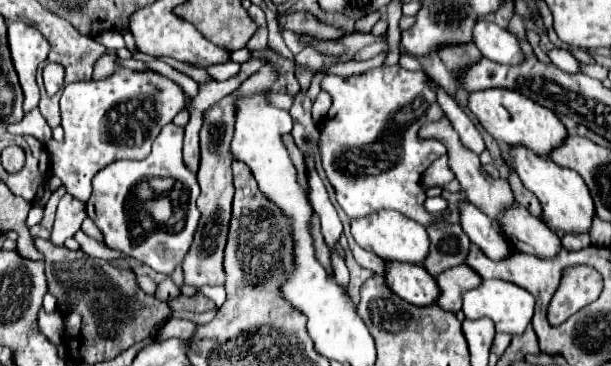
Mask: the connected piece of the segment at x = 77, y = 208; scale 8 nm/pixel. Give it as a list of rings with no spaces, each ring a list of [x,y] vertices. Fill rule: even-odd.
[[[64,194],[60,204],[58,204],[56,222],[54,222],[54,230],[52,230],[50,240],[54,244],[62,246],[66,238],[72,238],[80,230],[80,224],[82,224],[84,218],[86,218],[84,204],[80,200],[76,200],[74,196]]]

